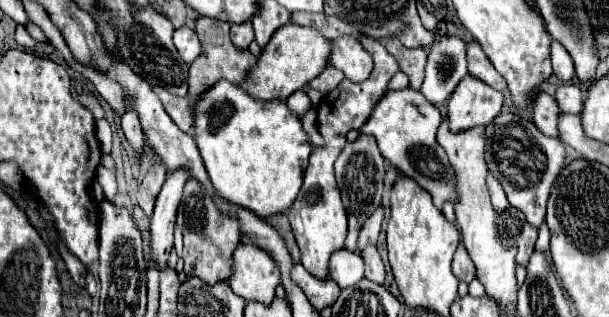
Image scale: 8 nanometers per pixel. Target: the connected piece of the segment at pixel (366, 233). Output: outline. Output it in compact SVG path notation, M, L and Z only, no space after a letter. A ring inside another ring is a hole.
M375 210L371 218L367 218L367 222L363 224L361 228L361 234L359 234L359 246L357 246L357 252L365 250L367 246L375 246L377 244L377 236L381 232L381 222L383 222L383 210Z

